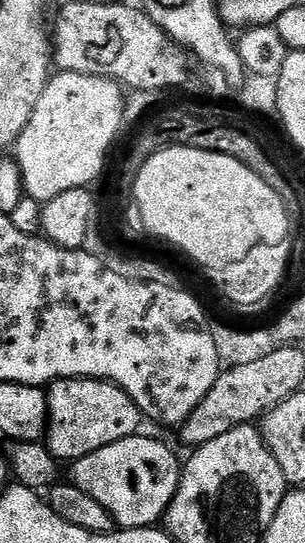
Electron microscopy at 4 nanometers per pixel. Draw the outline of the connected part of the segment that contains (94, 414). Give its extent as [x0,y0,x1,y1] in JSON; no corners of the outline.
[44,379,144,461]

